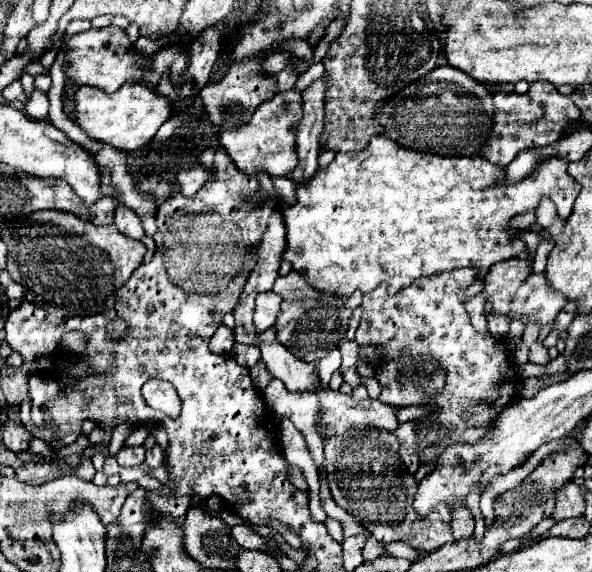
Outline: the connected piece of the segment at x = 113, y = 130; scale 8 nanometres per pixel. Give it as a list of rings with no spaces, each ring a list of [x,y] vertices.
[[[124,84],[114,94],[100,92],[92,86],[80,86],[74,96],[74,118],[76,124],[96,142],[110,144],[118,150],[130,152],[148,144],[158,128],[170,118],[172,110],[168,100],[156,96],[154,90],[148,90],[142,84]]]

